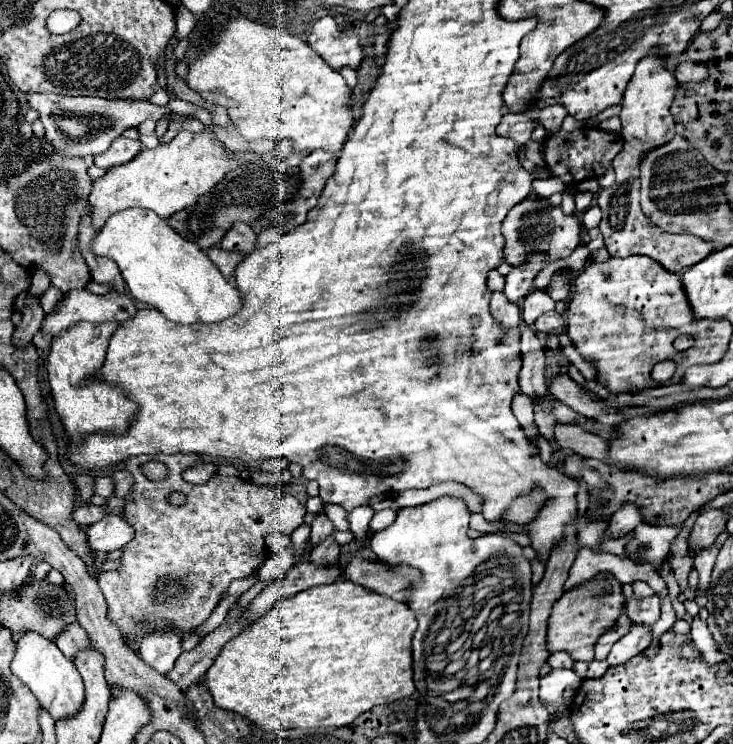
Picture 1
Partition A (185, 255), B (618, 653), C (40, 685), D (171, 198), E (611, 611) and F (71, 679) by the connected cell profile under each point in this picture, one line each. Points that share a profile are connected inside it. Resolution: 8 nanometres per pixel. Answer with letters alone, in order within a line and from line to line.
A
B
C F
D
E

